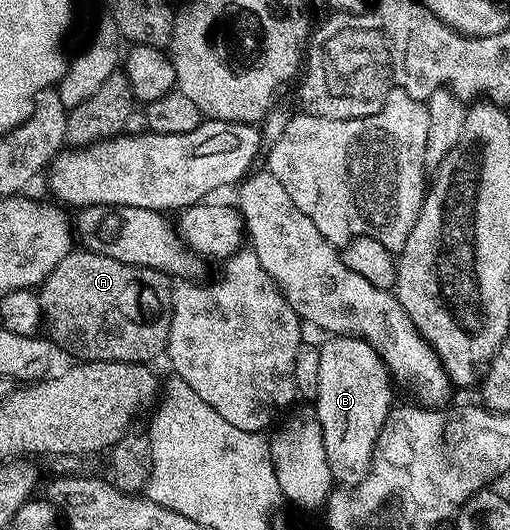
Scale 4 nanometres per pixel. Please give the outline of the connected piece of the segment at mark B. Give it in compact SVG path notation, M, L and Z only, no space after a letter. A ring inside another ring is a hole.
M334 335L330 341L321 342L320 355L320 387L316 412L320 419L320 431L324 435L324 451L328 454L328 467L332 467L335 482L342 487L357 487L370 474L370 466L374 463L374 451L378 448L378 436L390 414L390 370L382 361L382 356L360 336Z

